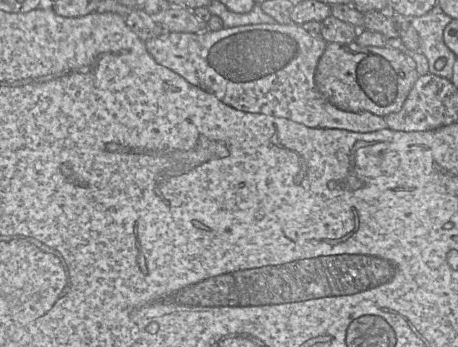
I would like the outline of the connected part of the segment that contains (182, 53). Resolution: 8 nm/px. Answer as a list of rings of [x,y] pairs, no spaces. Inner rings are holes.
[[[253,24],[220,31],[171,32],[145,42],[154,60],[174,71],[189,83],[213,94],[235,109],[283,117],[312,128],[344,129],[368,133],[388,128],[385,119],[370,112],[347,112],[331,104],[317,89],[314,76],[318,61],[328,43],[321,36],[312,36],[301,25]]]

